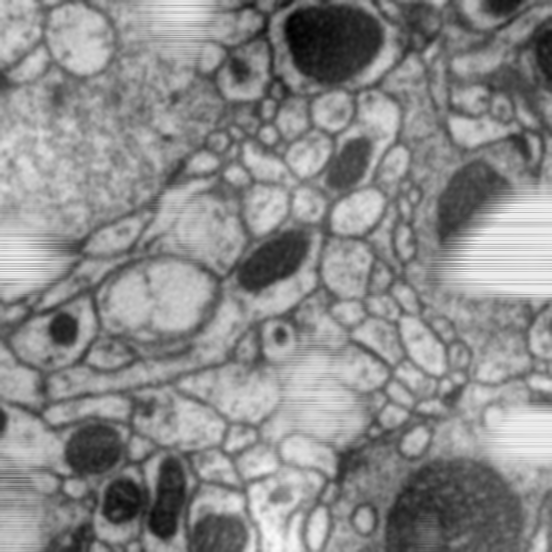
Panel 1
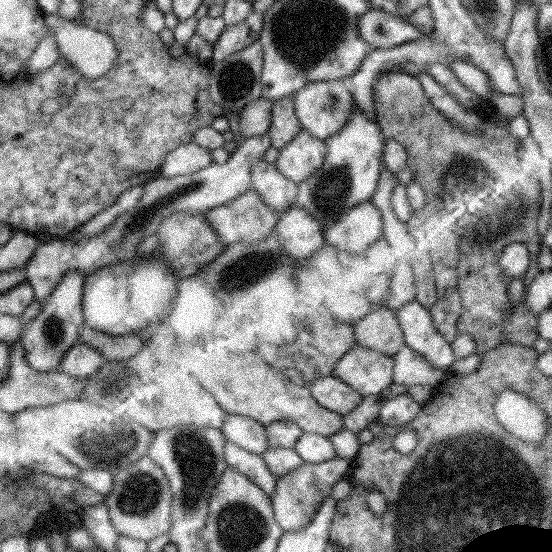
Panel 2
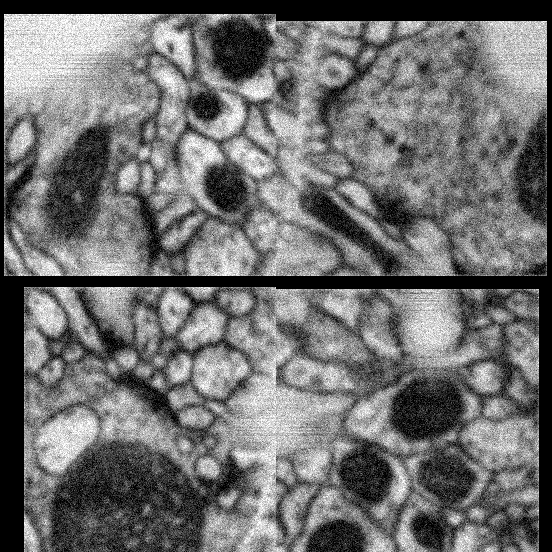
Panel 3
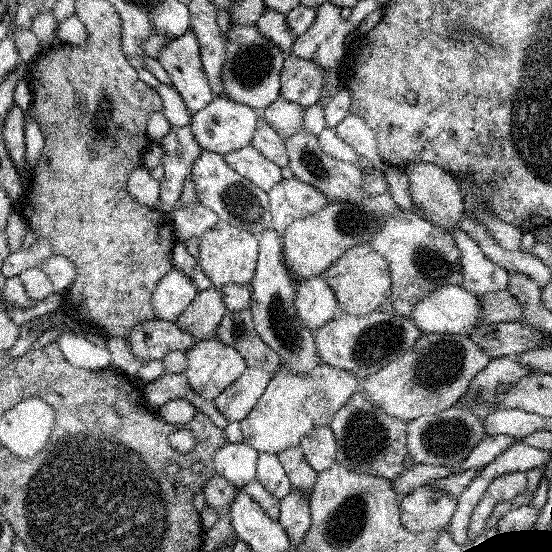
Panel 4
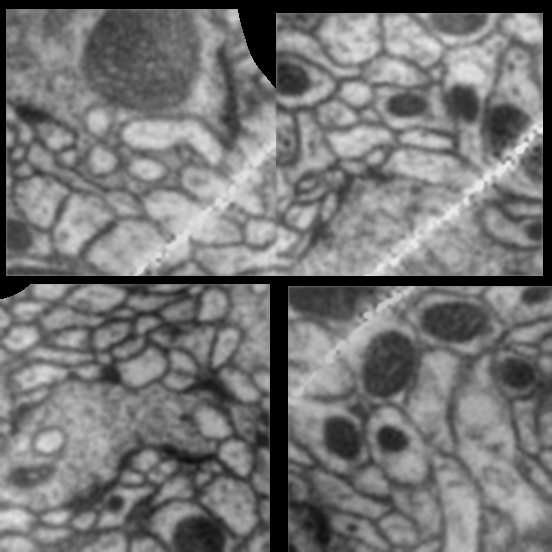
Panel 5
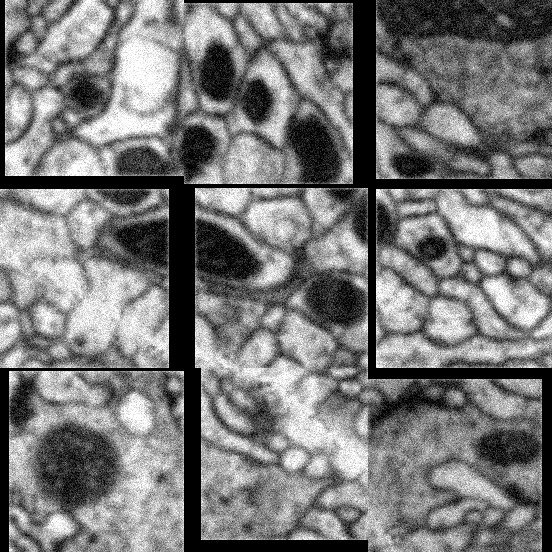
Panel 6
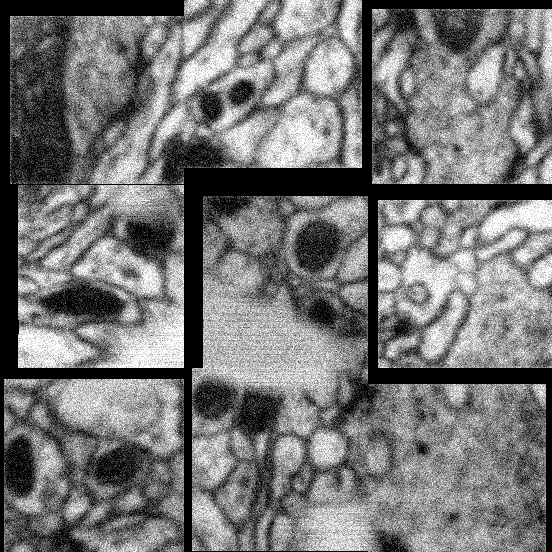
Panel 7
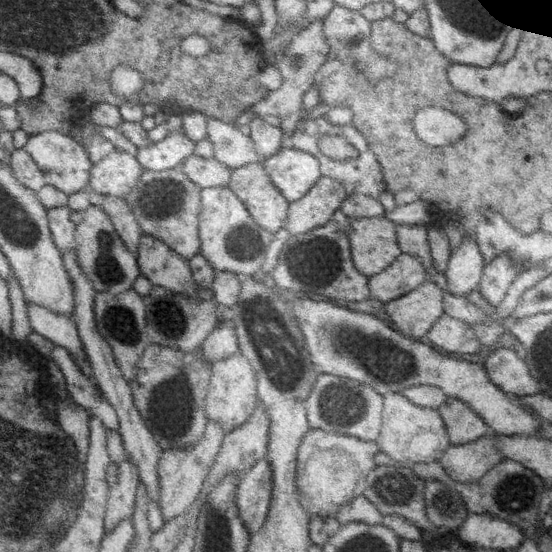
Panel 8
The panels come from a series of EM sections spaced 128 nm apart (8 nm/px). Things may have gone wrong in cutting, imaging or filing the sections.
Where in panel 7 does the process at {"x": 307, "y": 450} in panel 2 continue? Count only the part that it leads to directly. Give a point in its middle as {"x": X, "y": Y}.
{"x": 328, "y": 449}

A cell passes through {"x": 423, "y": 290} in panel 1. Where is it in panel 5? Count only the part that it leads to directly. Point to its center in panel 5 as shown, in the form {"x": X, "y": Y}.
{"x": 103, "y": 420}

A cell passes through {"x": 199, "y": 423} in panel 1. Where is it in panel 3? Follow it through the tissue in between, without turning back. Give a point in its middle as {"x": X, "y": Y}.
{"x": 421, "y": 413}

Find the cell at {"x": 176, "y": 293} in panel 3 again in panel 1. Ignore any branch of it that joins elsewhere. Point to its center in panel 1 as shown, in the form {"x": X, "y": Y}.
{"x": 424, "y": 347}

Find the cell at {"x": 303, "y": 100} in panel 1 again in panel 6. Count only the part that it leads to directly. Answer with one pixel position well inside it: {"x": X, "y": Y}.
{"x": 411, "y": 274}

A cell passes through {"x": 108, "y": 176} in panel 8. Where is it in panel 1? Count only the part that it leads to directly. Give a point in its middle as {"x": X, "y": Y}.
{"x": 333, "y": 112}

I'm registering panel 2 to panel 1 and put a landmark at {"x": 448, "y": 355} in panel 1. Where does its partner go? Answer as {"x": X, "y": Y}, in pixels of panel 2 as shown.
{"x": 457, "y": 348}

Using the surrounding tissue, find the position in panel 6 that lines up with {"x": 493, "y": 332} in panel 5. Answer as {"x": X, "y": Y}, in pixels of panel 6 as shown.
{"x": 97, "y": 143}

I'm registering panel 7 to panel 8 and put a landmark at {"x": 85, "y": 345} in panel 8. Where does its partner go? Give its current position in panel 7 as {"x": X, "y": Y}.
{"x": 148, "y": 132}

